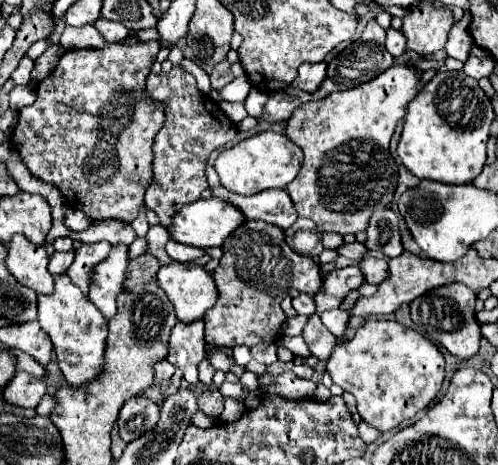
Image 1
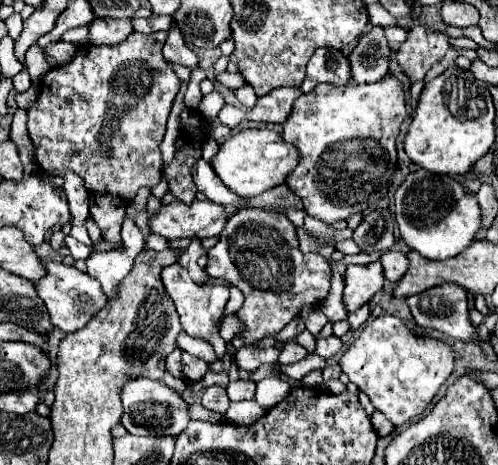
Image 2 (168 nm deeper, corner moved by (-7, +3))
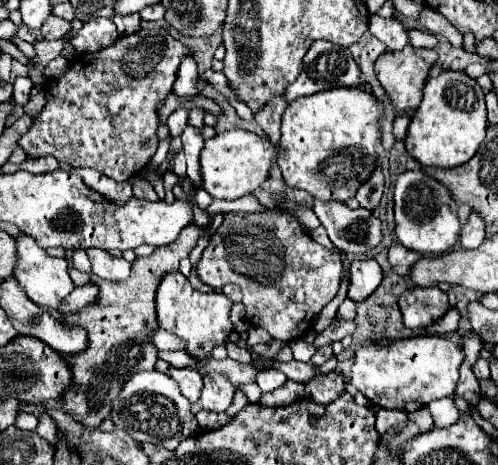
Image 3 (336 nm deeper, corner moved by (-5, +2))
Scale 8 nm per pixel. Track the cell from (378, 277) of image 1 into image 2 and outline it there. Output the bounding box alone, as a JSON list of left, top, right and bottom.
[381,252,409,282]

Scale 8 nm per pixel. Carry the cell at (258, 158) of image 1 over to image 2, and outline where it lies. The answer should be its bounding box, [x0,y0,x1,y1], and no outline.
[211,128,299,198]

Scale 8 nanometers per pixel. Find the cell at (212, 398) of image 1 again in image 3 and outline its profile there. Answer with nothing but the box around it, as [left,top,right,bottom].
[201,373,235,413]

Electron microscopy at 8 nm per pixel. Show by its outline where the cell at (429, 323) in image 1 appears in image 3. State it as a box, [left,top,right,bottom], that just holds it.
[399,287,449,327]

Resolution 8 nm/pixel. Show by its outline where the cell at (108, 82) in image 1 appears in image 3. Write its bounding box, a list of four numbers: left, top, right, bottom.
[19,29,189,181]

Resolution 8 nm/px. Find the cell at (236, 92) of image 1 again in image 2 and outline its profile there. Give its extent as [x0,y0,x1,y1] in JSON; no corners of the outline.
[199,92,223,118]

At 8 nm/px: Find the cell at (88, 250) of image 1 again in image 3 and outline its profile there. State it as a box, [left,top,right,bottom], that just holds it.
[73,169,131,205]

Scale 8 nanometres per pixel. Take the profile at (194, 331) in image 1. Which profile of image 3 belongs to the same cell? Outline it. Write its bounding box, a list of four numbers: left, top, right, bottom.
[169,369,201,403]

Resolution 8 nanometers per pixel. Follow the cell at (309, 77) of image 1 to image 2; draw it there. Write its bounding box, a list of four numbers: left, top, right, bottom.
[301,48,351,92]

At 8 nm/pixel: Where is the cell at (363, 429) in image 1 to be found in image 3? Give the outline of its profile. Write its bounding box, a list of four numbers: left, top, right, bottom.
[377,409,407,435]

